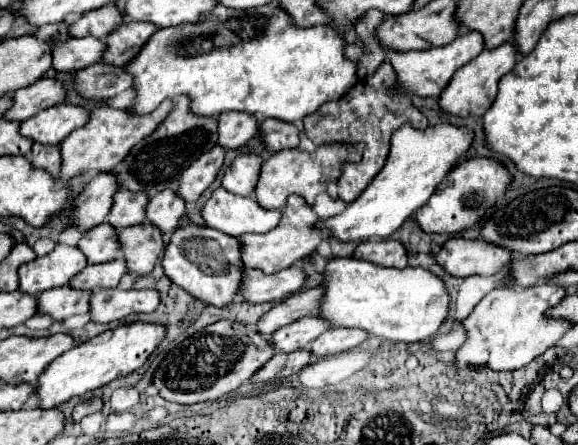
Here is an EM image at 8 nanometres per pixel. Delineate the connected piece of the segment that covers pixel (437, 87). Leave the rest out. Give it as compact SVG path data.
M467 30L467 32L461 32L461 36L457 36L451 44L441 46L441 48L411 50L411 52L397 52L393 48L387 48L385 52L387 52L387 58L389 58L391 66L395 68L397 76L399 76L399 88L403 88L403 92L419 94L419 96L439 96L447 88L453 74L461 66L471 62L483 50L485 50L483 36L475 30Z

